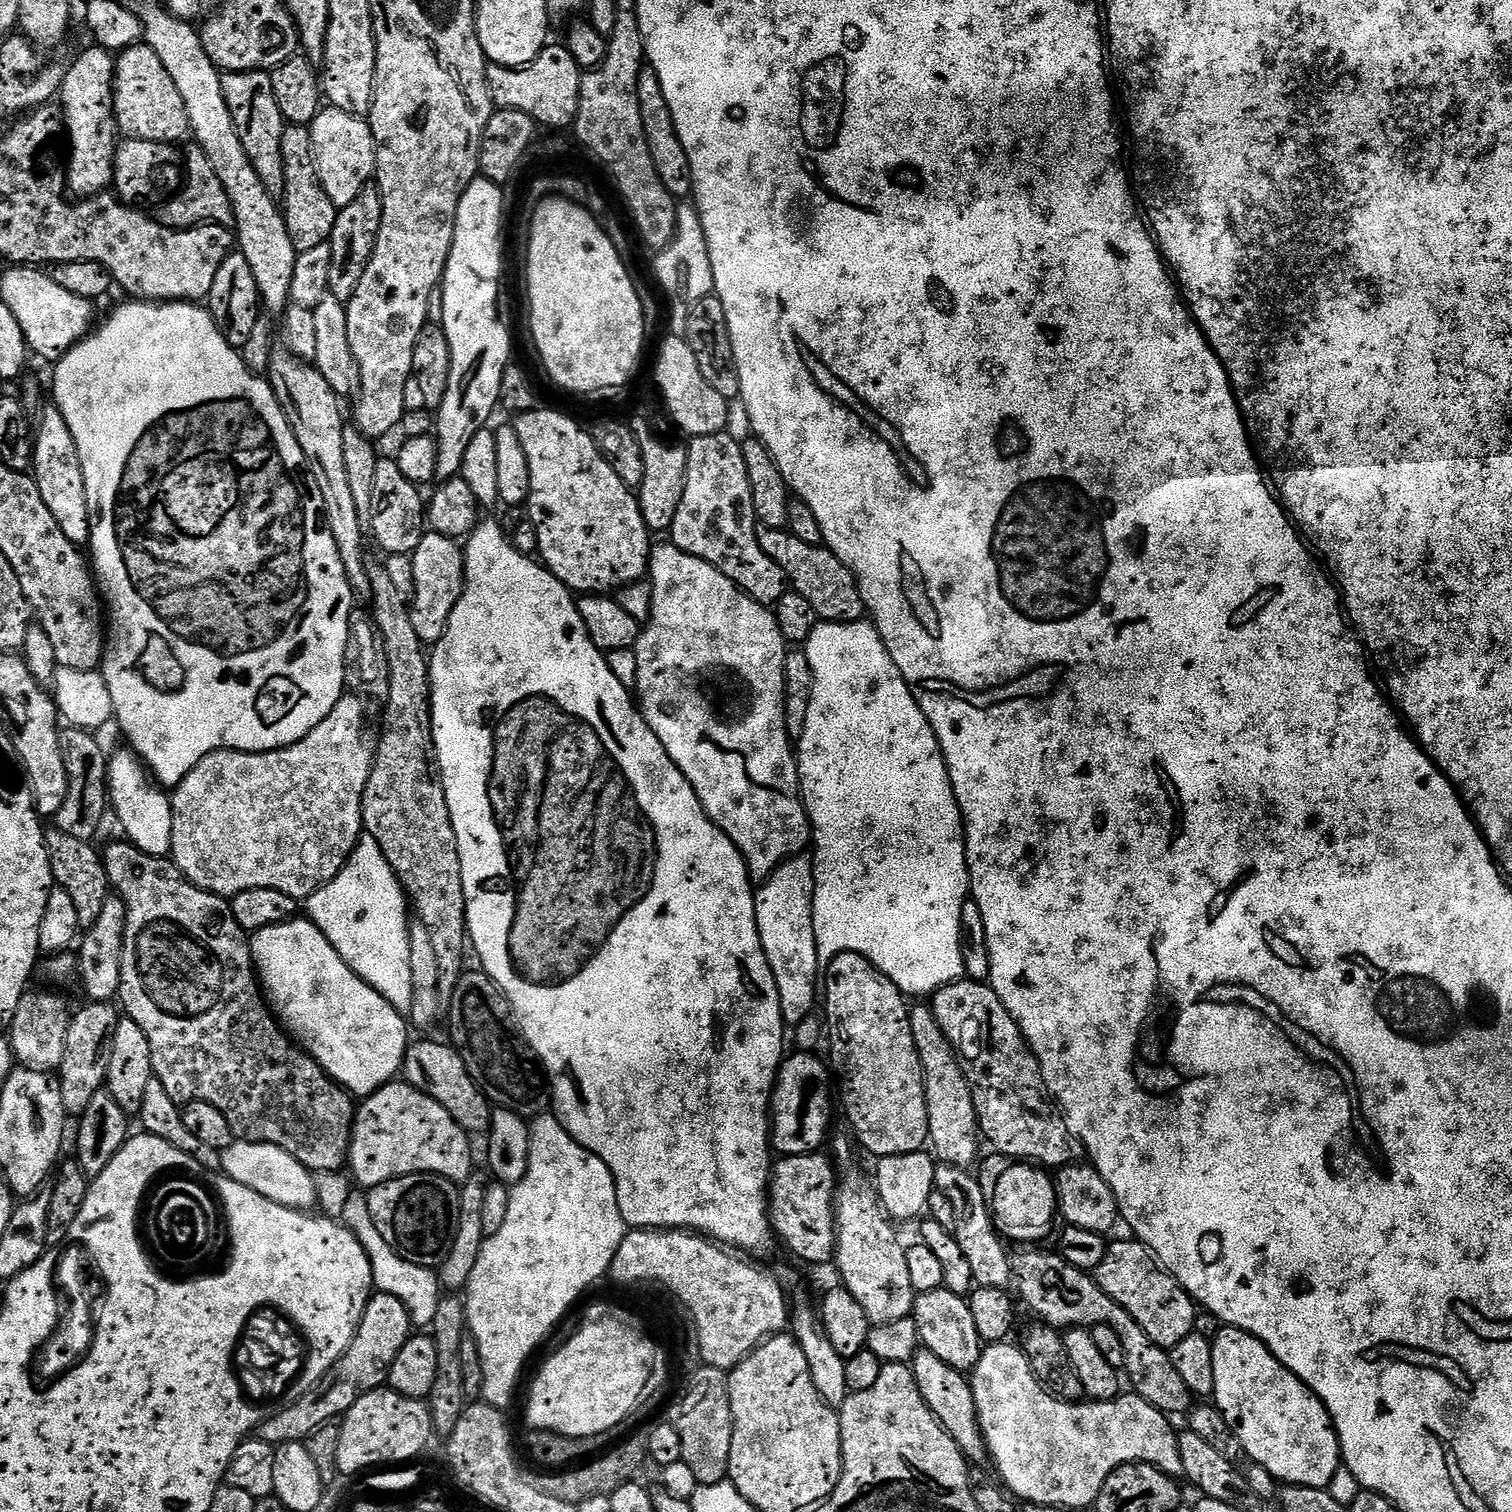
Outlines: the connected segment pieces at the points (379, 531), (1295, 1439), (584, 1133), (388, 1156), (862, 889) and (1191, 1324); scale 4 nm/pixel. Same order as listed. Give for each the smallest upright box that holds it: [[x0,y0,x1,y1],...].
[[366,458,426,558],[1211,1327,1342,1489],[428,519,786,1254],[347,1082,473,1190],[794,619,970,996],[1094,1239,1198,1350]]

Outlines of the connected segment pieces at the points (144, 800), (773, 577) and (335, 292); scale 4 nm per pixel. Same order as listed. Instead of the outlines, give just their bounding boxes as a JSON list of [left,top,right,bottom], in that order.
[[106,750,172,857],[670,431,786,605],[328,186,382,302]]

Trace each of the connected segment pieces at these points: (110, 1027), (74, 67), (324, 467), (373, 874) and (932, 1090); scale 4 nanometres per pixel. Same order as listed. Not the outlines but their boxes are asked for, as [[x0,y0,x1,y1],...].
[[58,1002,118,1118],[58,47,118,198],[266,350,369,593],[306,834,412,1014],[909,1003,982,1169]]

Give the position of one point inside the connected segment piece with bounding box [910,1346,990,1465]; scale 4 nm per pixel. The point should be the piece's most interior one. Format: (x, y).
(948, 1392)

